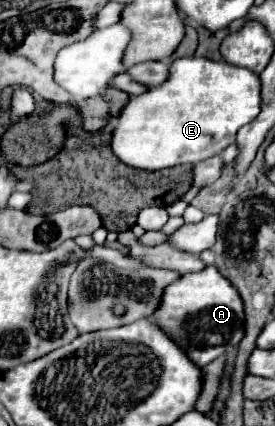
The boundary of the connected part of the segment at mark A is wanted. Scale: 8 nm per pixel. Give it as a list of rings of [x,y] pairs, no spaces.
[[[204,267],[198,273],[186,273],[164,287],[158,309],[148,317],[160,327],[196,367],[204,367],[226,349],[236,347],[244,337],[244,311],[236,289],[216,267]]]

